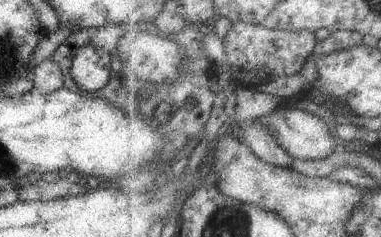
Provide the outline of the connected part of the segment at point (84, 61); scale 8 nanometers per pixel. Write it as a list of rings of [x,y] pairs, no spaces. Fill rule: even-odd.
[[[91,43],[78,47],[71,57],[69,72],[80,91],[99,91],[110,79],[111,55]]]

